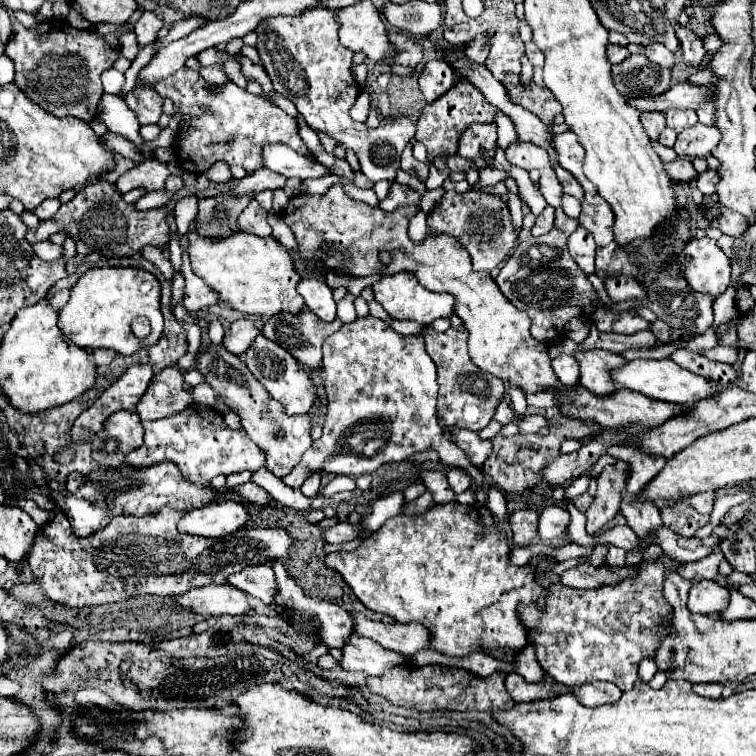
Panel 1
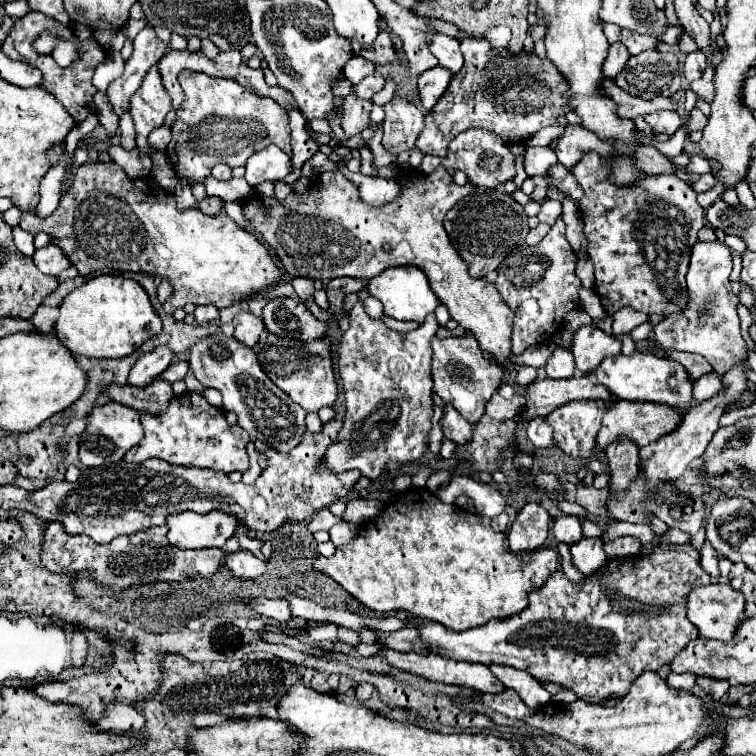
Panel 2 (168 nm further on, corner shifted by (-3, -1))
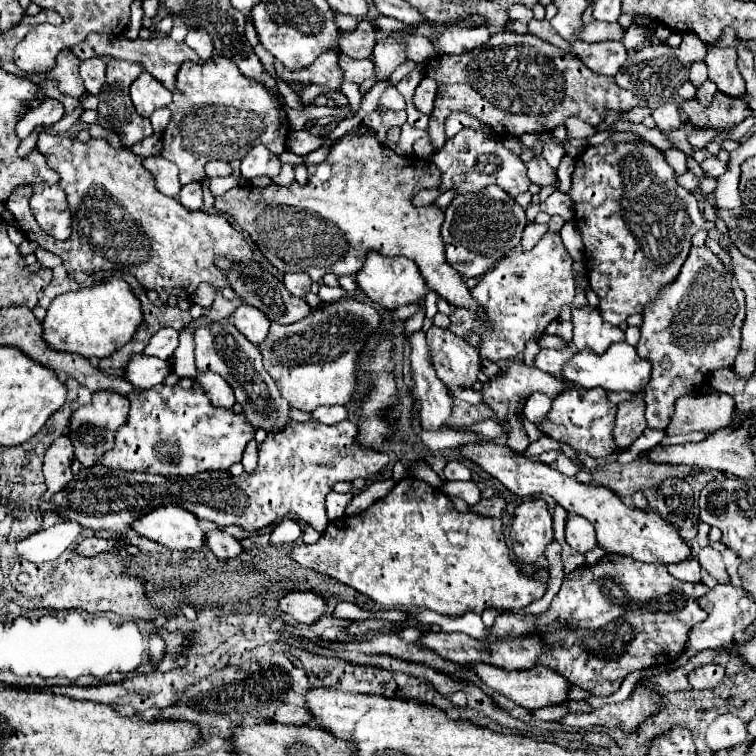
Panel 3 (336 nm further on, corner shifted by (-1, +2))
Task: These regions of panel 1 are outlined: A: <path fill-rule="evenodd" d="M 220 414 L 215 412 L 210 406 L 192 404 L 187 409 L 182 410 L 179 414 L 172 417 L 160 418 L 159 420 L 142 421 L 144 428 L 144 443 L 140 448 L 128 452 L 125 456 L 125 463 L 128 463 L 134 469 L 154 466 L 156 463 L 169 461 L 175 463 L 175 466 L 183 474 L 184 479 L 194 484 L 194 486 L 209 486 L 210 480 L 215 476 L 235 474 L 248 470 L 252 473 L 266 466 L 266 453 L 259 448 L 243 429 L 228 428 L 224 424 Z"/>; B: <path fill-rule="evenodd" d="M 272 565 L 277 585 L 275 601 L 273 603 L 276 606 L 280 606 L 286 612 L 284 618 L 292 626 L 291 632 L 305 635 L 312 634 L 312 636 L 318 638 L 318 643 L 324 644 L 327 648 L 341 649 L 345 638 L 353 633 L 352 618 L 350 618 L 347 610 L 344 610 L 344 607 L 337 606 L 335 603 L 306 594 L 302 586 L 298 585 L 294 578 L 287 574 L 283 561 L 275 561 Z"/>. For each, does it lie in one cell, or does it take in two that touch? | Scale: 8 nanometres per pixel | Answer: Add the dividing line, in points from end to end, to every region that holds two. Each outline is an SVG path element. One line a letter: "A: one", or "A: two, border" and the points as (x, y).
A: one
B: one

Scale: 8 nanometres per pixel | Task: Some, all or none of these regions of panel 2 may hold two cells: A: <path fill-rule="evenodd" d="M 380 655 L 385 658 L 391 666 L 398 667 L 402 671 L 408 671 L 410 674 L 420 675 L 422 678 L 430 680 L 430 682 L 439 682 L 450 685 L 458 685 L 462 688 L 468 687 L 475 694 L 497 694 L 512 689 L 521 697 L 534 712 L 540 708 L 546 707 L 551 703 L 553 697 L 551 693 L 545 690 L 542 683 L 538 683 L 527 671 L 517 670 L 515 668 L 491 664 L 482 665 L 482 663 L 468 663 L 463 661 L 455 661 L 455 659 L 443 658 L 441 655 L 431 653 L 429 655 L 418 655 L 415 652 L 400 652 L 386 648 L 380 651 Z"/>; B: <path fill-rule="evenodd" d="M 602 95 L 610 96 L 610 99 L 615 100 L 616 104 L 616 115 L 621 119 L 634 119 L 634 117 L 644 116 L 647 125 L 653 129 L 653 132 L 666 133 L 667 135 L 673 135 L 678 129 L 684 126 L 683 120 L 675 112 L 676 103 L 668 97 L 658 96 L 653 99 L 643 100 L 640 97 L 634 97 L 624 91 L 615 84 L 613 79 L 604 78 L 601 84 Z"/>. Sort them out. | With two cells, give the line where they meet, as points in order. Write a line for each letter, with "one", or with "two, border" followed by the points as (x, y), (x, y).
A: two, border (488, 666), (492, 674), (506, 688)
B: two, border (674, 111), (661, 109), (644, 116)

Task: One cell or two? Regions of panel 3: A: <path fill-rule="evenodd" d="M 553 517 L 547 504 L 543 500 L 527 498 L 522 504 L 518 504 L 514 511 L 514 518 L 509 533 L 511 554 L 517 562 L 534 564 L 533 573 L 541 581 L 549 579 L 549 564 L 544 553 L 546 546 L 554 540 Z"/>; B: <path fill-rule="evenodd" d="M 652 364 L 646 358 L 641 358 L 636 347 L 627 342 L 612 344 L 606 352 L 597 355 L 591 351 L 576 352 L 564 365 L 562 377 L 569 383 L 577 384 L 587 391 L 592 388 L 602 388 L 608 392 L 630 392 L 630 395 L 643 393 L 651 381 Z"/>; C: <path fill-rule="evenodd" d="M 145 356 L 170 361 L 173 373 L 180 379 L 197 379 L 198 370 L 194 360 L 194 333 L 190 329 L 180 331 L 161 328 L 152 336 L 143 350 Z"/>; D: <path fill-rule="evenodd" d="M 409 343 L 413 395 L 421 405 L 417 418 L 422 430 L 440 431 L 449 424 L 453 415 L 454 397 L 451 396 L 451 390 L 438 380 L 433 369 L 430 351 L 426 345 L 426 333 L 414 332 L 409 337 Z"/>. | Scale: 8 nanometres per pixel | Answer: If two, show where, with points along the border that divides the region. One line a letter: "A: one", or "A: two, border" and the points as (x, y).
A: one
B: one
C: two, border (180, 331), (178, 346), (172, 353), (170, 360)
D: one

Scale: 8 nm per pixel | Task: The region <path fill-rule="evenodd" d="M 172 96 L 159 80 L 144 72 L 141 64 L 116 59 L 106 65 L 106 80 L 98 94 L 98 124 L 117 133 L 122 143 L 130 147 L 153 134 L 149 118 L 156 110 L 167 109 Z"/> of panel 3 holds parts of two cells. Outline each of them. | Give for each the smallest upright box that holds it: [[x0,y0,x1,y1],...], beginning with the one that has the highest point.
[[98,59,154,147],[130,72,172,119]]

